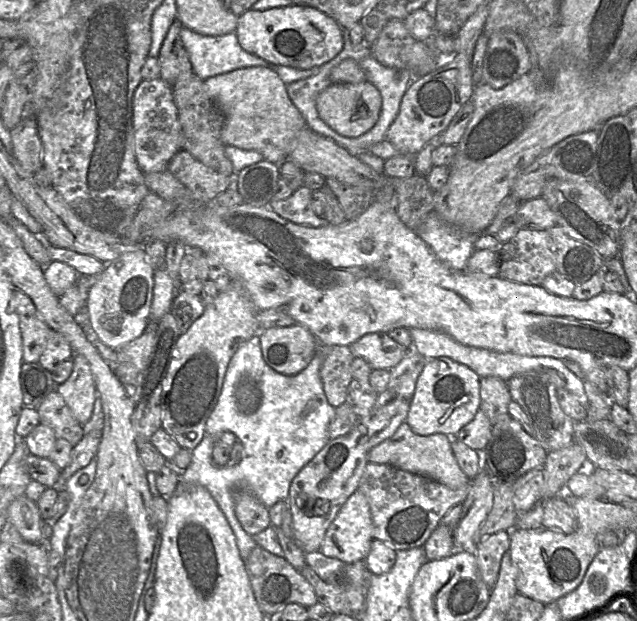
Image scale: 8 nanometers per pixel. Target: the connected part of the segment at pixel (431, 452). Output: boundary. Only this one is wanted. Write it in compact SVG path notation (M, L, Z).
M404 421L390 438L371 449L368 461L391 465L414 474L427 476L451 489L465 488L469 486L472 479L464 474L457 463L451 448L452 438L441 433L428 436L418 435Z

